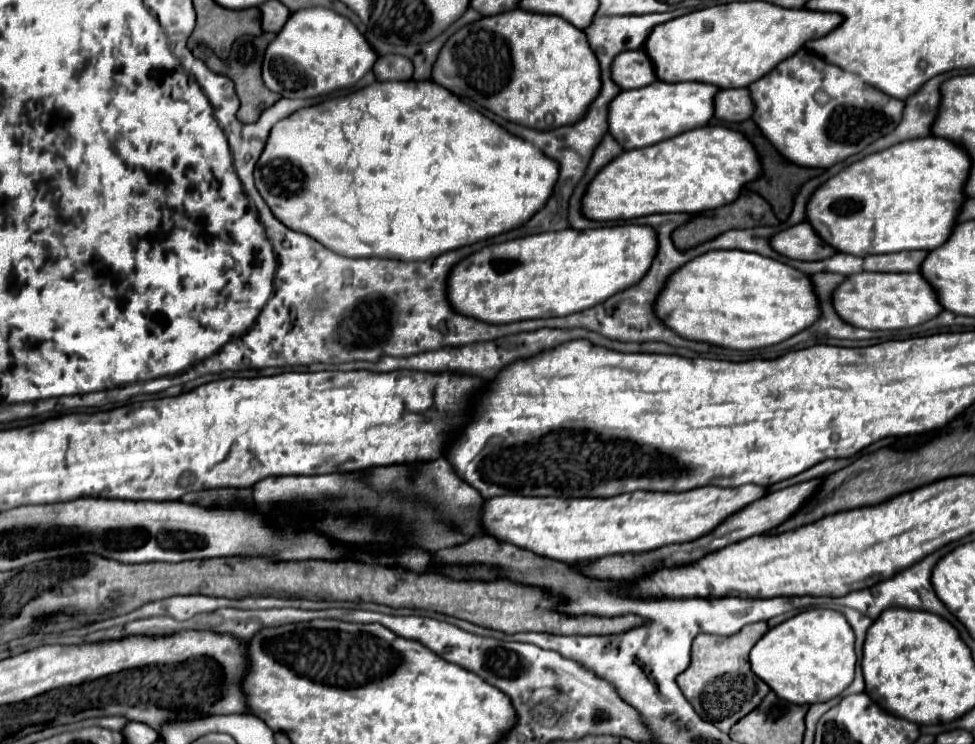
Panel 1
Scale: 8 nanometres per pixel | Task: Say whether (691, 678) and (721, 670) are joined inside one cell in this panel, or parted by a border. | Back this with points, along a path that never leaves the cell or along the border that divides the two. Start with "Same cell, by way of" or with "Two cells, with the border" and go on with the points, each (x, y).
Same cell, by way of (706, 672)

